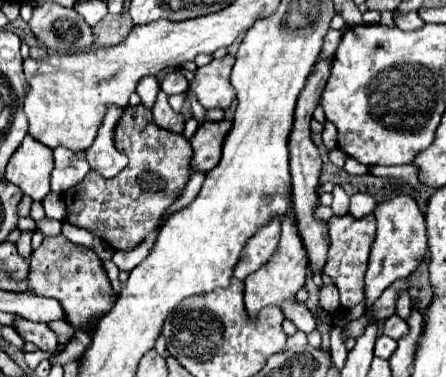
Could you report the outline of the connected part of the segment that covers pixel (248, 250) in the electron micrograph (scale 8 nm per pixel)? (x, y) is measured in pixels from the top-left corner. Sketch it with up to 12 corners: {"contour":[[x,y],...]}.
{"contour":[[280,217],[262,227],[242,251],[234,277],[260,269],[276,251]]}

